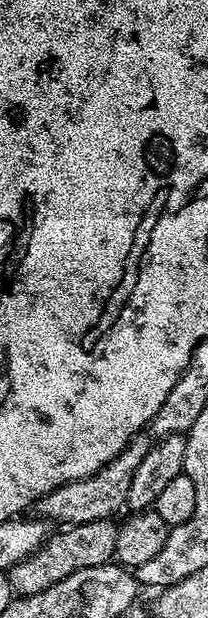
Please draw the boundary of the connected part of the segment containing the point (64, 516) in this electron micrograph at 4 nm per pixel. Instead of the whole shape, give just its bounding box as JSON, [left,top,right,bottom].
[35,433,151,525]

